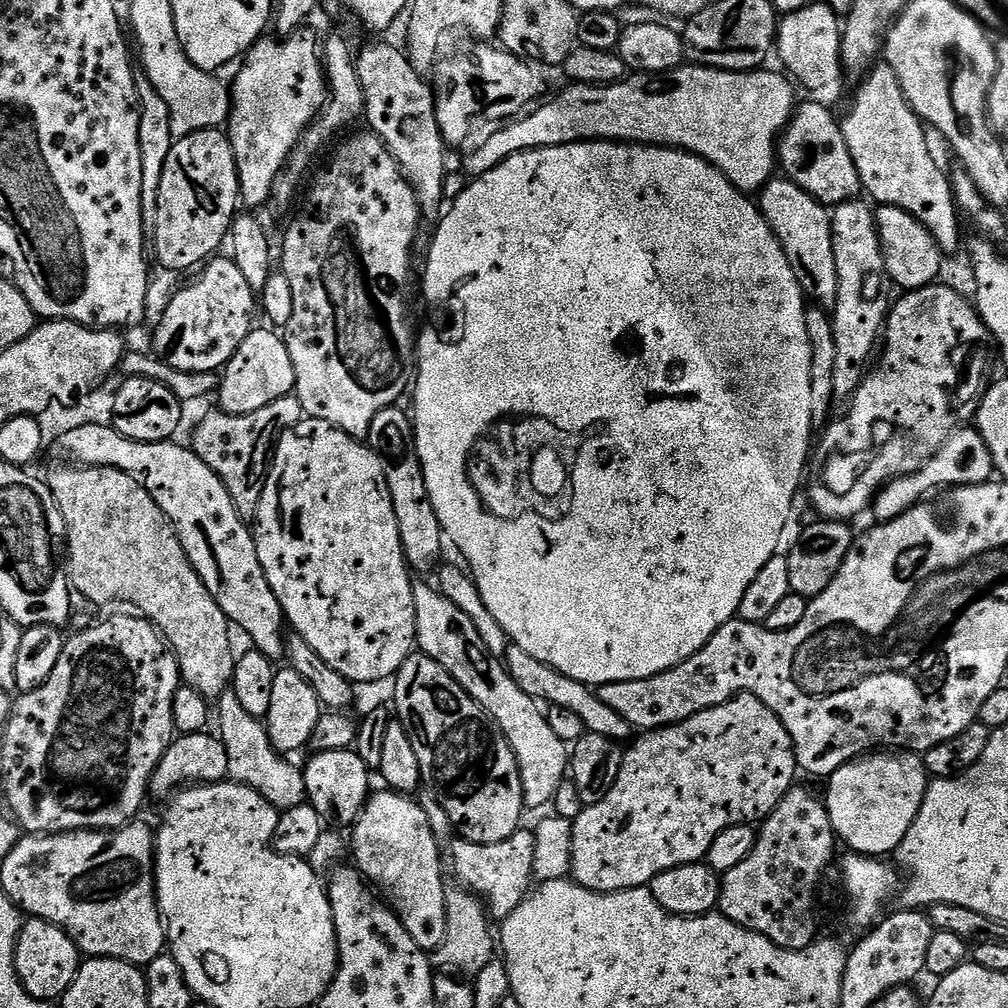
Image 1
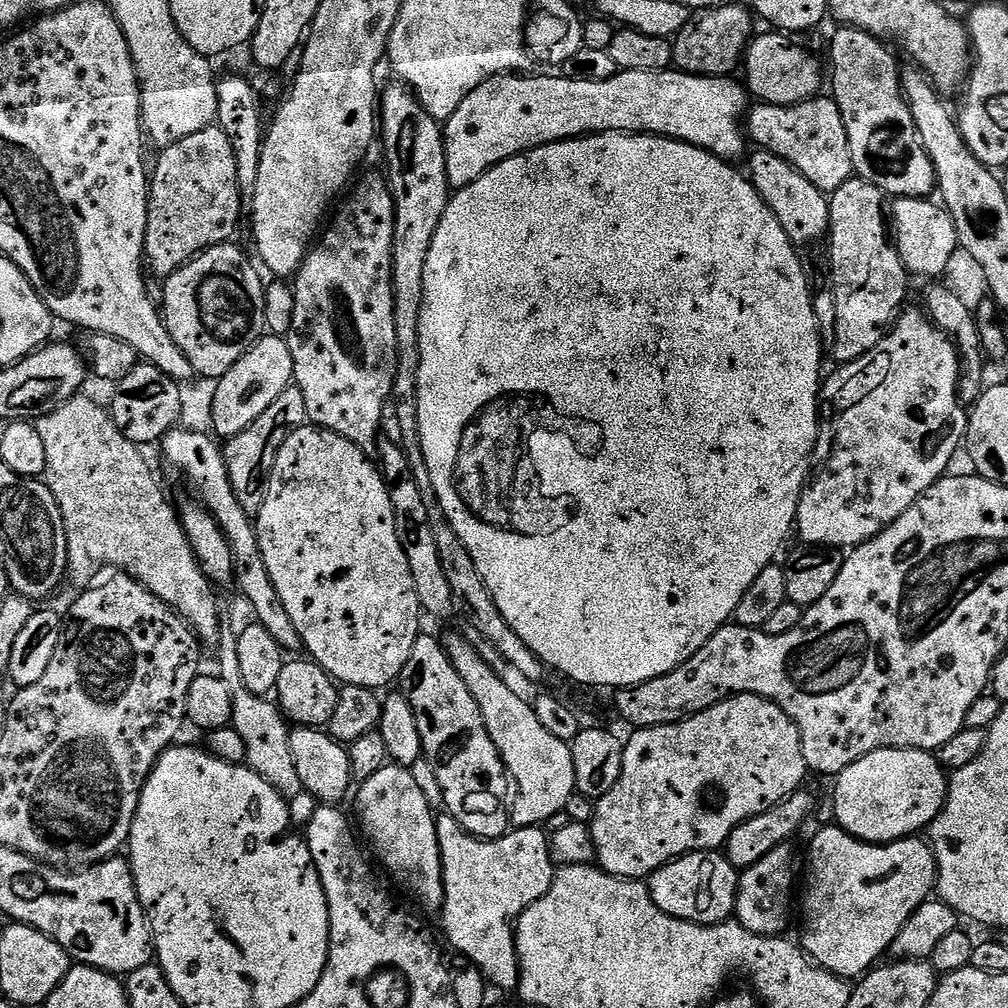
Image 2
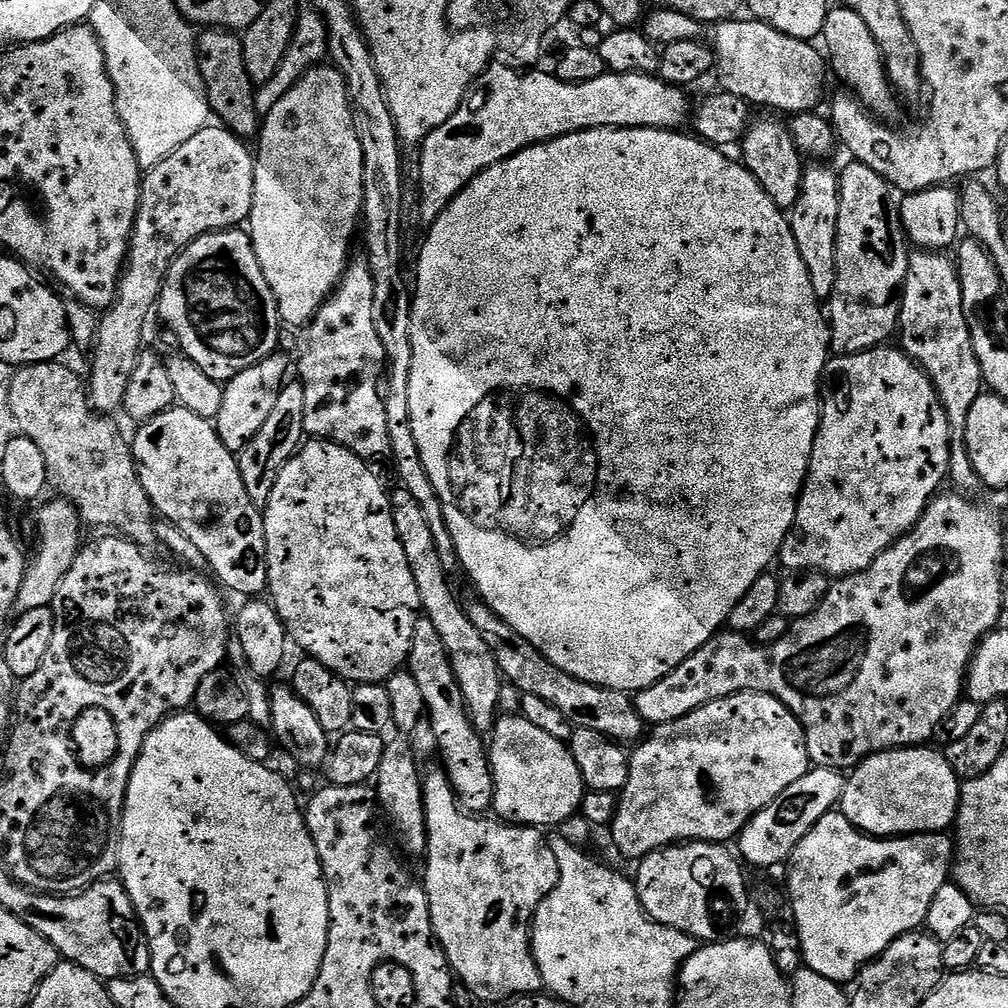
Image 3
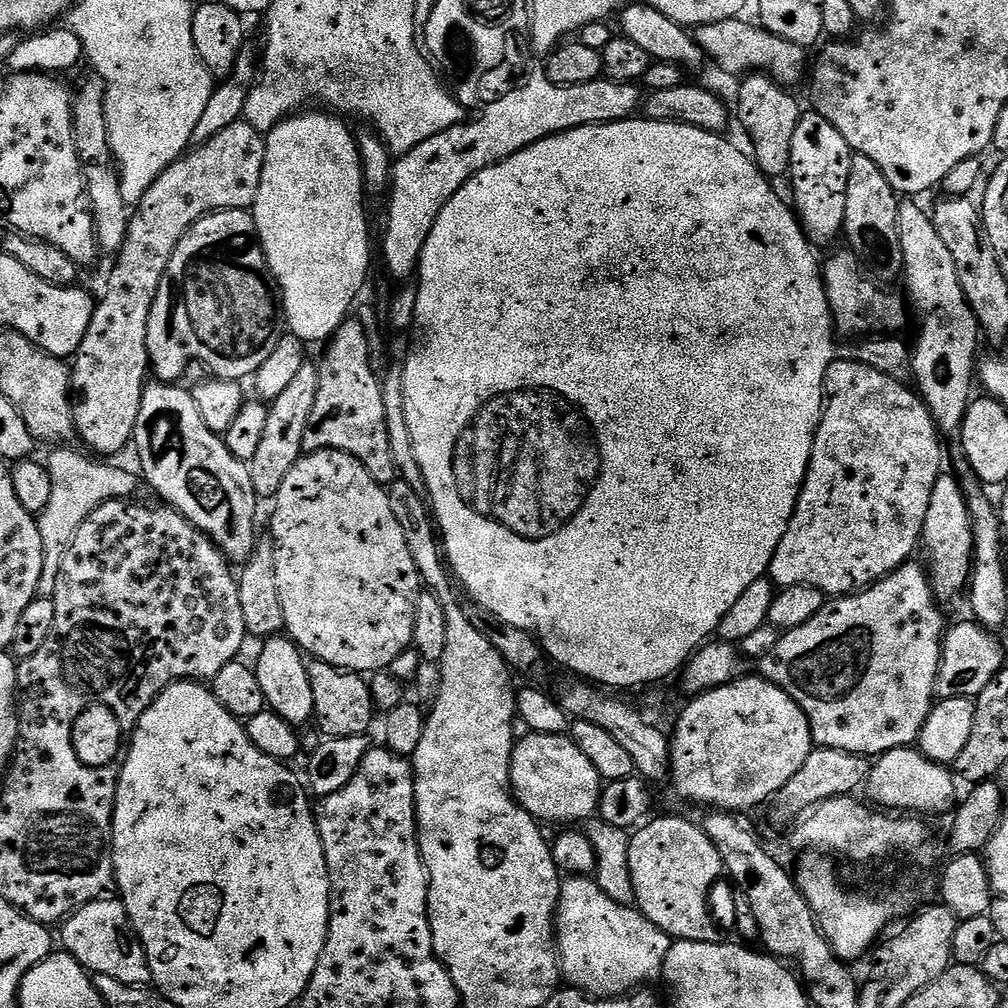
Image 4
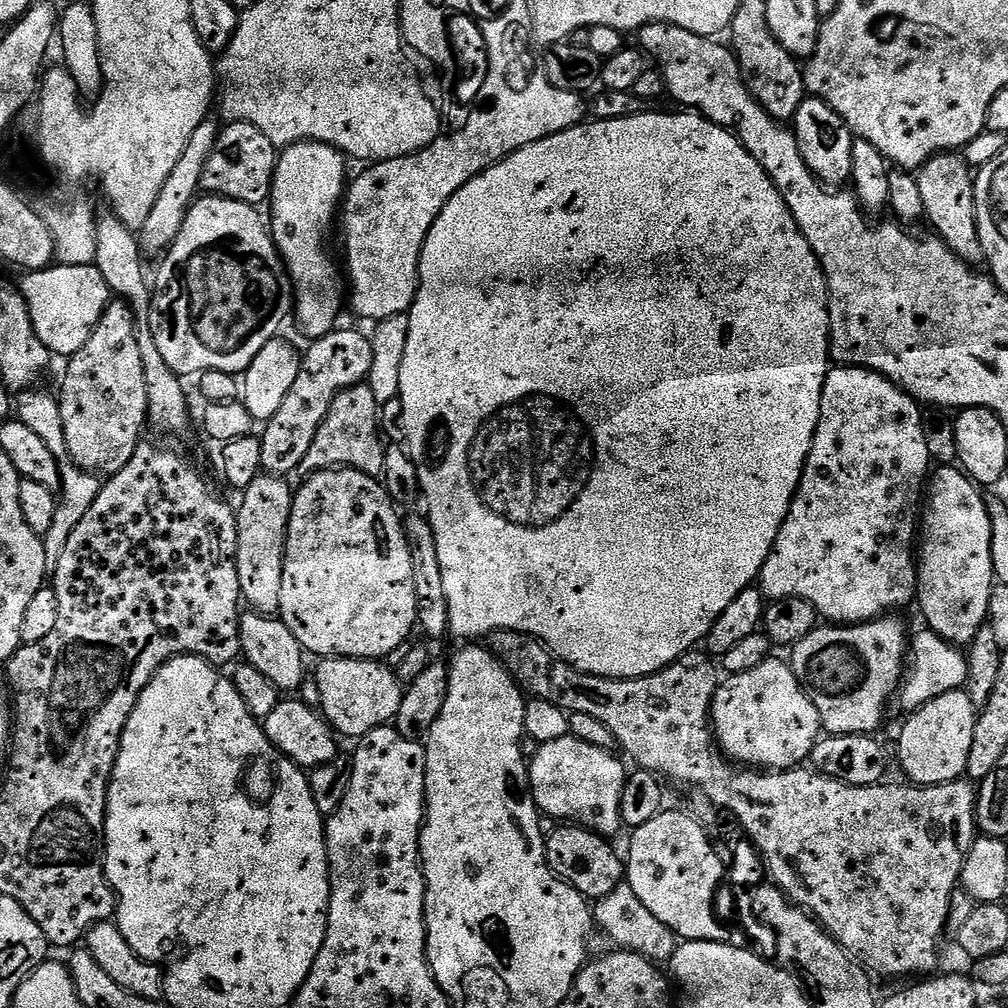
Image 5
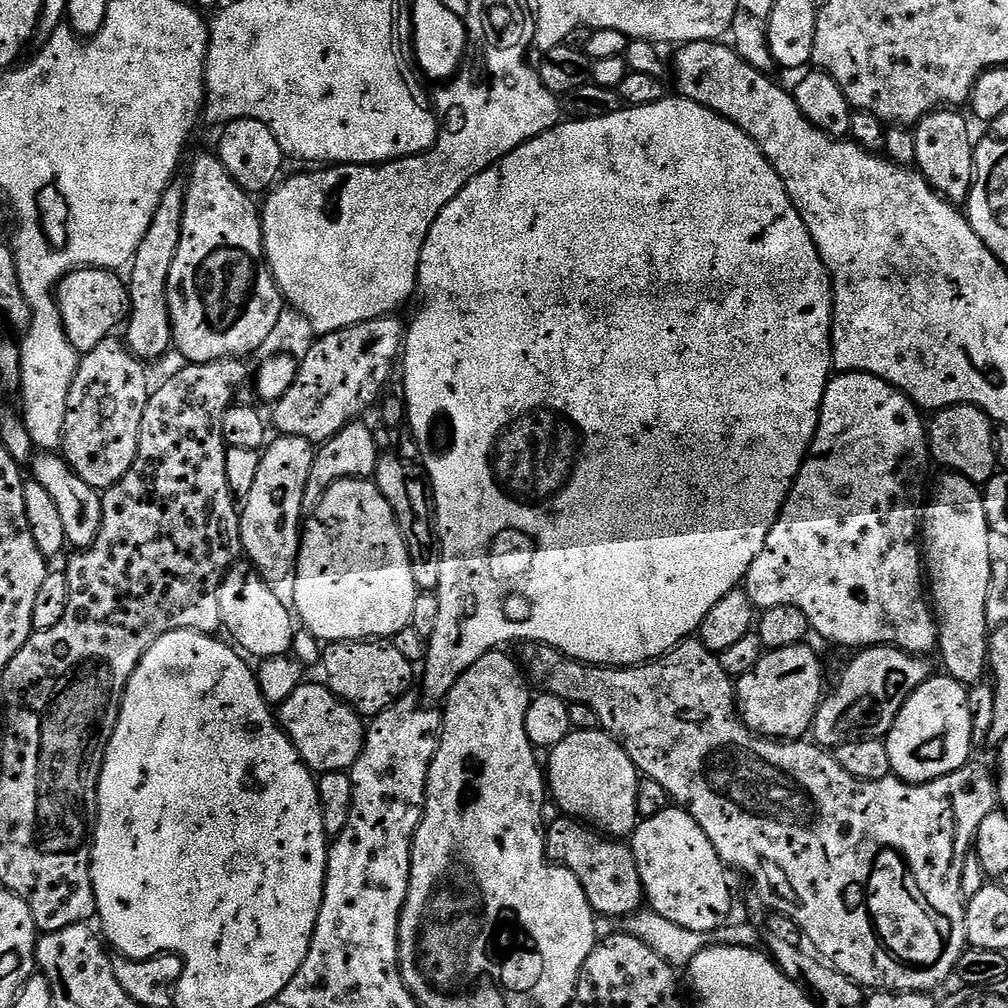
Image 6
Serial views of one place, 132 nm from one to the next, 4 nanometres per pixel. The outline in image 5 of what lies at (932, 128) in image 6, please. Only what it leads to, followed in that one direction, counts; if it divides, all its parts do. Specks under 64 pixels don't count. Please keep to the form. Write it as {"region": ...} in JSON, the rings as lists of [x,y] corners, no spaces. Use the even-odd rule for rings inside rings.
{"region":[[[953,151],[936,153],[917,173],[924,212],[935,233],[956,256],[971,264],[984,260],[980,235],[977,232],[975,181],[972,169],[963,155]]]}

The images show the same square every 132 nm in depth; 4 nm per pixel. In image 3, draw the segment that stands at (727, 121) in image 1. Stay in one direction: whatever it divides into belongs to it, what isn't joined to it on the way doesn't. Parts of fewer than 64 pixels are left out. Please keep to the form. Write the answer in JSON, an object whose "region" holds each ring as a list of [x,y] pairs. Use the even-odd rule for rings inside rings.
{"region":[[[512,68],[501,72],[485,70],[480,73],[474,87],[464,97],[459,110],[442,126],[438,126],[419,145],[421,156],[420,219],[425,225],[432,225],[479,172],[518,154],[532,144],[541,144],[571,132],[585,132],[587,128],[662,128],[680,130],[688,116],[688,100],[683,87],[668,84],[656,74],[642,72],[608,72],[581,84],[565,84],[555,74],[528,70],[523,76]]]}

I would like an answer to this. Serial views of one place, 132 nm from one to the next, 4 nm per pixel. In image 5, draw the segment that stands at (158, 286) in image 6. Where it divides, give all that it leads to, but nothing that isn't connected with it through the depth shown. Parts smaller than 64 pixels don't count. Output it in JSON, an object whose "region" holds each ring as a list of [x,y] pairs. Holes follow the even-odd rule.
{"region":[[[215,119],[204,120],[202,126],[198,126],[198,130],[194,130],[194,134],[186,146],[186,151],[182,153],[182,158],[178,158],[178,166],[174,166],[170,178],[166,178],[166,182],[162,186],[162,194],[158,194],[158,202],[154,202],[154,207],[150,209],[150,215],[146,218],[146,222],[138,229],[139,244],[149,257],[150,255],[159,257],[161,254],[167,253],[182,230],[182,222],[186,222],[186,214],[201,195],[202,174],[206,170],[206,162],[218,142],[222,127],[221,121]]]}

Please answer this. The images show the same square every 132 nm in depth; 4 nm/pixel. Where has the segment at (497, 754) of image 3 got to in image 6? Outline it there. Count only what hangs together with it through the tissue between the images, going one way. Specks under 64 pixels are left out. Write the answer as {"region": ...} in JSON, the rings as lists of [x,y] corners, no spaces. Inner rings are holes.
{"region":[[[573,730],[547,753],[546,788],[565,817],[579,820],[609,838],[628,838],[638,823],[636,803],[641,777],[614,737],[603,730]]]}

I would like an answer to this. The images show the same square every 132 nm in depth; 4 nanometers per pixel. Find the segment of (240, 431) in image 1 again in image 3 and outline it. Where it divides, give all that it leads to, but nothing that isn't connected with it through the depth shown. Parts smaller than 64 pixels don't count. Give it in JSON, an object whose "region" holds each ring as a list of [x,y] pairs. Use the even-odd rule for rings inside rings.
{"region":[[[285,383],[282,394],[278,394],[278,406],[274,406],[270,418],[266,418],[262,430],[258,430],[258,434],[254,434],[252,441],[238,453],[242,486],[246,486],[246,494],[250,494],[250,502],[254,502],[256,508],[262,510],[270,502],[270,494],[274,494],[274,482],[278,482],[278,474],[282,474],[286,462],[290,462],[290,458],[295,456],[301,447],[306,436],[305,410],[306,394],[303,384]]]}

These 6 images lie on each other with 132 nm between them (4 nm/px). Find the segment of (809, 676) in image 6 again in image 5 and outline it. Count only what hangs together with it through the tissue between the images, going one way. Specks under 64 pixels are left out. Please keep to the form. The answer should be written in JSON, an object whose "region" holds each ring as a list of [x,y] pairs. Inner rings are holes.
{"region":[[[769,658],[766,662],[762,662],[762,666],[754,666],[754,670],[746,670],[746,674],[734,674],[728,676],[727,679],[717,687],[716,696],[712,699],[712,731],[716,738],[716,743],[721,752],[729,761],[735,762],[741,766],[751,766],[757,770],[787,770],[800,765],[811,757],[817,740],[821,739],[822,729],[820,727],[820,715],[814,706],[814,702],[810,702],[810,698],[806,694],[806,690],[798,682],[798,678],[794,674],[791,663],[787,659],[776,660],[777,658]]]}

